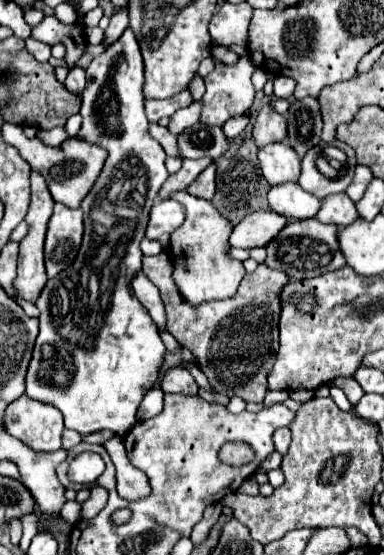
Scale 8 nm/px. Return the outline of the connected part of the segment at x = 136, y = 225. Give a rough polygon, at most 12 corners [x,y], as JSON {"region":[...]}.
{"region":[[131,29],[87,67],[109,157],[49,279],[25,395],[81,435],[137,423],[165,353],[129,289],[167,181]]}

